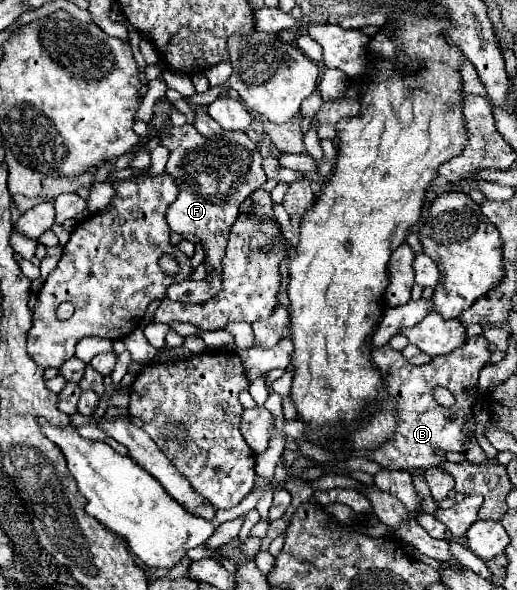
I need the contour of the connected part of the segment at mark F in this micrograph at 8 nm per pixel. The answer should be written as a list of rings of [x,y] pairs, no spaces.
[[[186,123],[162,133],[160,141],[170,149],[166,171],[176,179],[176,183],[180,179],[178,199],[166,211],[170,229],[196,239],[204,249],[206,263],[210,265],[210,277],[202,281],[174,283],[172,289],[167,289],[166,296],[190,305],[206,303],[222,289],[222,257],[230,227],[238,217],[238,205],[266,183],[262,157],[258,147],[242,131],[226,131],[226,135],[218,135],[218,139],[204,139],[204,135],[198,135],[198,131]]]

